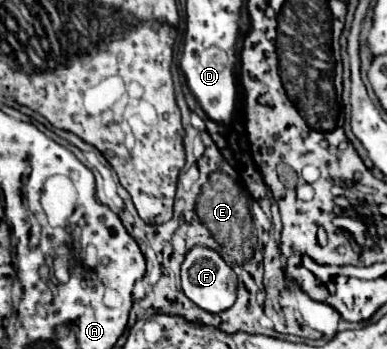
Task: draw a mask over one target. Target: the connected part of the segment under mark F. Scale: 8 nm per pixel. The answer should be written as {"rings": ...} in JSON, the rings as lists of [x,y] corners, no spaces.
{"rings":[[[193,247],[183,265],[181,265],[181,285],[183,293],[203,311],[221,313],[235,303],[237,293],[237,275],[235,271],[221,259],[221,255],[209,247]]]}

